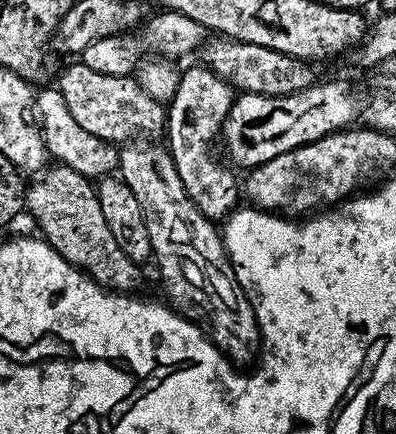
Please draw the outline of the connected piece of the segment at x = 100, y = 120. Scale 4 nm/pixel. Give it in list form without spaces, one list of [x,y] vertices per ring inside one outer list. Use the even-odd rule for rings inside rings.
[[[81,60],[75,62],[75,66],[68,67],[59,76],[56,89],[63,94],[68,110],[81,128],[113,144],[130,144],[142,140],[138,138],[163,137],[167,107],[148,96],[137,77],[101,74]]]

